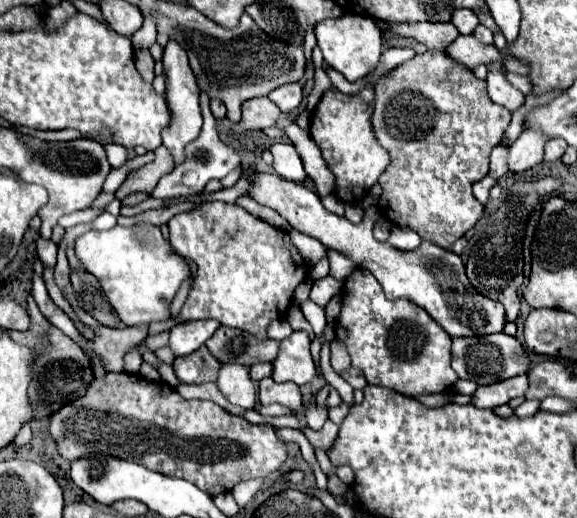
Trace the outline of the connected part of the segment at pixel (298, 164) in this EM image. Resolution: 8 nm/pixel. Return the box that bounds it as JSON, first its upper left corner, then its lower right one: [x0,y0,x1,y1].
[270,144,308,182]

